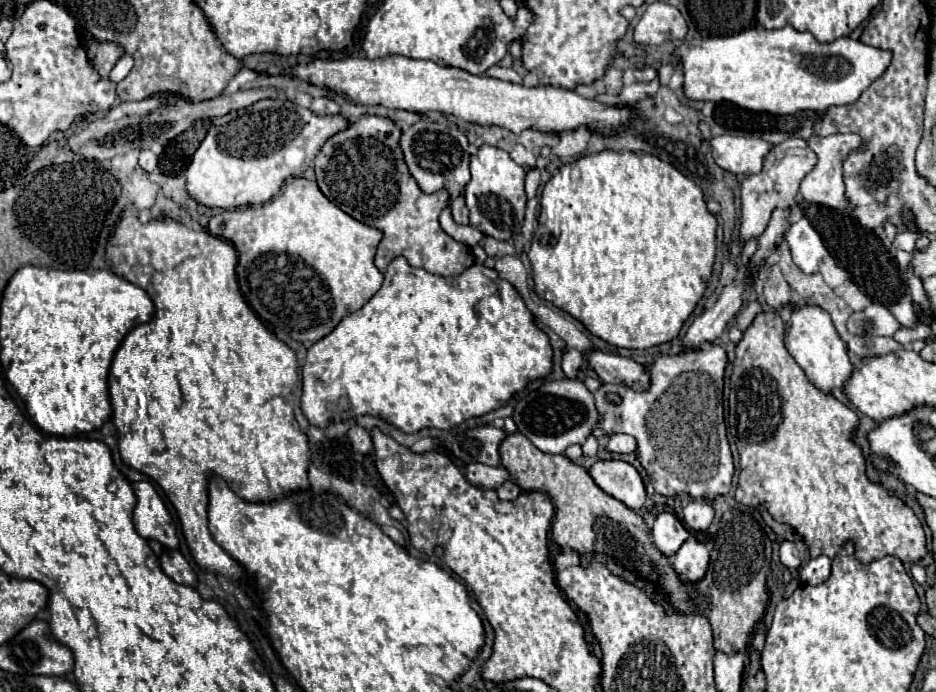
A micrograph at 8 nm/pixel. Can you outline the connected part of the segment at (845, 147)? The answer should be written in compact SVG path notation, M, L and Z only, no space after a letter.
M813 134L809 138L809 146L811 150L817 154L817 164L815 168L801 180L799 192L803 194L803 198L807 202L815 202L815 204L823 204L835 210L853 210L853 204L847 200L845 196L845 184L843 184L843 162L845 158L859 150L859 146L863 146L861 136L857 134L831 134L831 136L817 136Z

